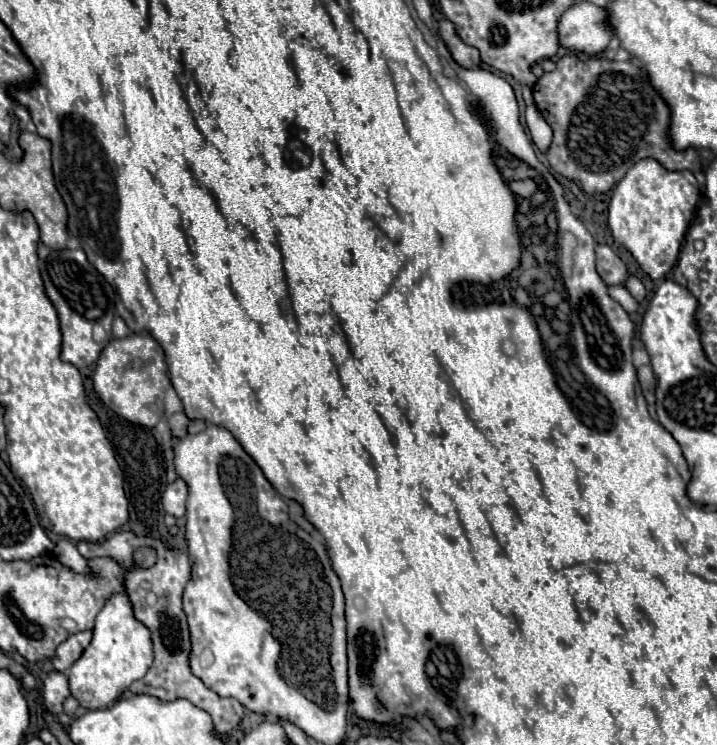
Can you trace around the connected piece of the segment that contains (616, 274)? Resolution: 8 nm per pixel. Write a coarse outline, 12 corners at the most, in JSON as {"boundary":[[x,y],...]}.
{"boundary":[[599,244],[597,272],[607,286],[625,286],[627,266]]}

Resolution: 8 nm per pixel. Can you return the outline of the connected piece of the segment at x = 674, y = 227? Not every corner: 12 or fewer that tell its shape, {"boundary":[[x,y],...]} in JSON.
{"boundary":[[645,158],[609,202],[609,228],[639,266],[677,264],[698,183]]}

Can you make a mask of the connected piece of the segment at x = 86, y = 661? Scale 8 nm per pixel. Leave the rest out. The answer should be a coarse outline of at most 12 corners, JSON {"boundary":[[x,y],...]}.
{"boundary":[[127,594],[95,618],[69,670],[83,708],[119,700],[151,664],[149,628]]}

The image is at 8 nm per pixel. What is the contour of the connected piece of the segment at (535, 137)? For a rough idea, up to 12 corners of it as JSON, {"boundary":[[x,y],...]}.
{"boundary":[[535,104],[525,108],[525,124],[539,150],[551,144],[551,128]]}

